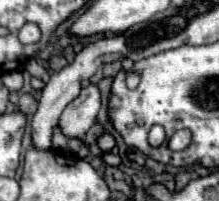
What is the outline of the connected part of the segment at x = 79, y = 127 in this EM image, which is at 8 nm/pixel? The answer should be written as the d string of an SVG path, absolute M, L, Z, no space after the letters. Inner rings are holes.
M86 86L72 104L68 104L60 116L60 130L66 138L82 140L96 122L100 110L100 92L96 86Z

